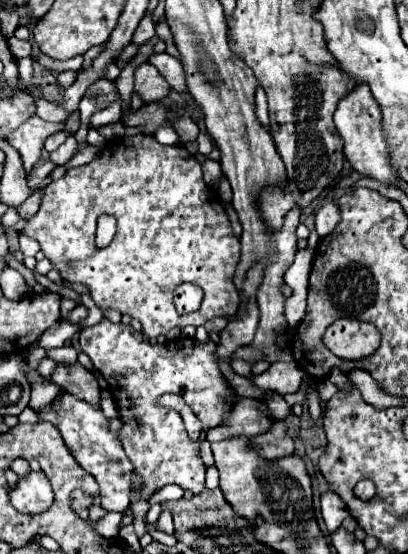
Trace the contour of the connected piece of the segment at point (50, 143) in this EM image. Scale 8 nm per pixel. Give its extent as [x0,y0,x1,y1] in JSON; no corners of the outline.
[45,131,71,153]

